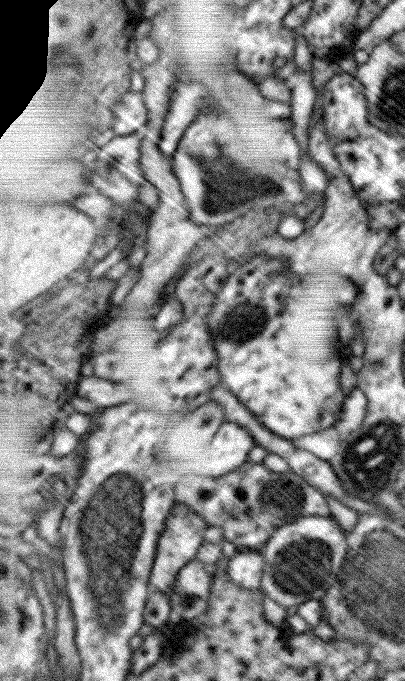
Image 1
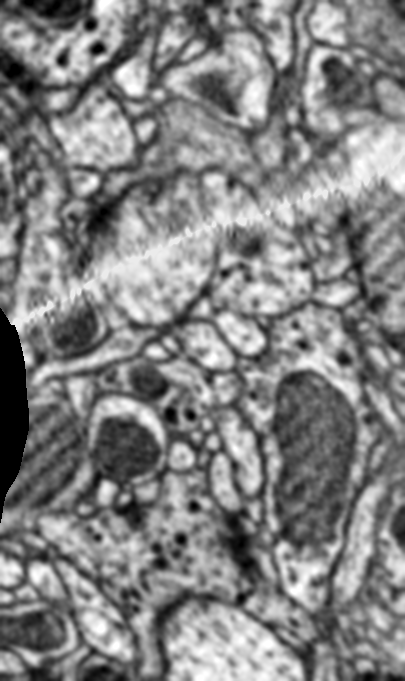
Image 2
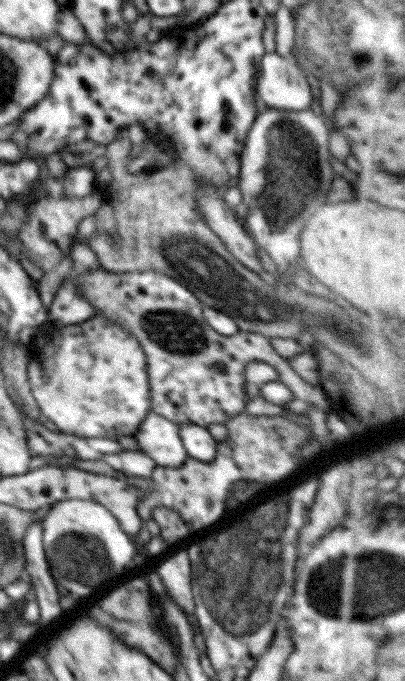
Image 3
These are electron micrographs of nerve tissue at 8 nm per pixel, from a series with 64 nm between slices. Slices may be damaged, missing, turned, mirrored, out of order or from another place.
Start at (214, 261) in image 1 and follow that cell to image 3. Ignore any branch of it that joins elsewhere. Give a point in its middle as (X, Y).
(195, 370)

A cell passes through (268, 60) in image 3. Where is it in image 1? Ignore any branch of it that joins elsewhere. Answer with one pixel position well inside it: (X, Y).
(129, 114)

